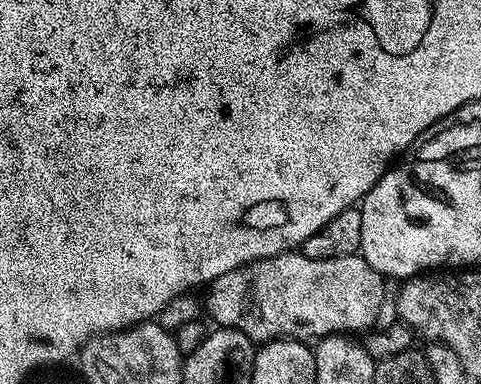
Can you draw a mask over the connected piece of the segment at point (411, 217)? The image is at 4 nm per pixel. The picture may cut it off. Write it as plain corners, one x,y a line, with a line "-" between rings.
392,173
391,177
382,177
373,187
375,193
368,191
359,204
362,215
362,243
359,250
361,258
367,261
367,265
371,265
371,269
390,280
393,278
404,281
425,273
423,203

